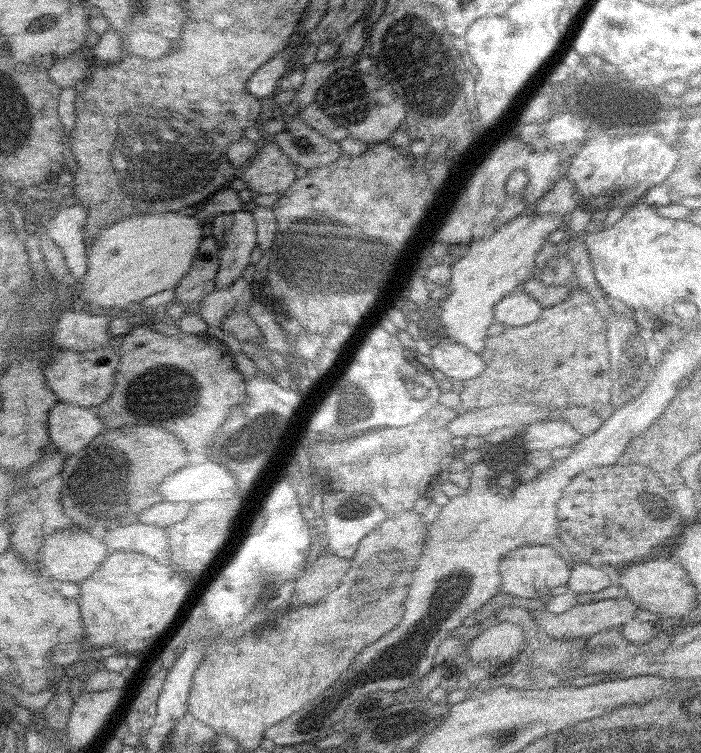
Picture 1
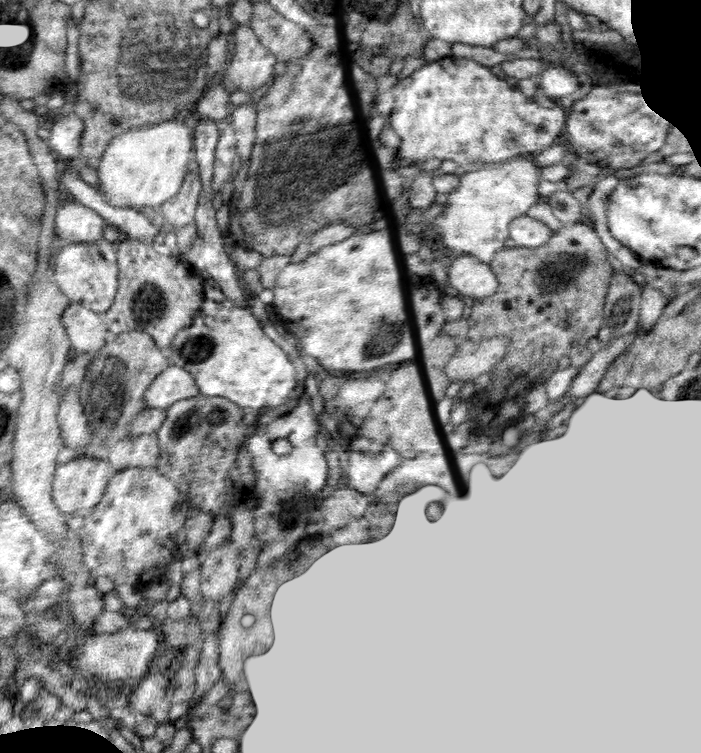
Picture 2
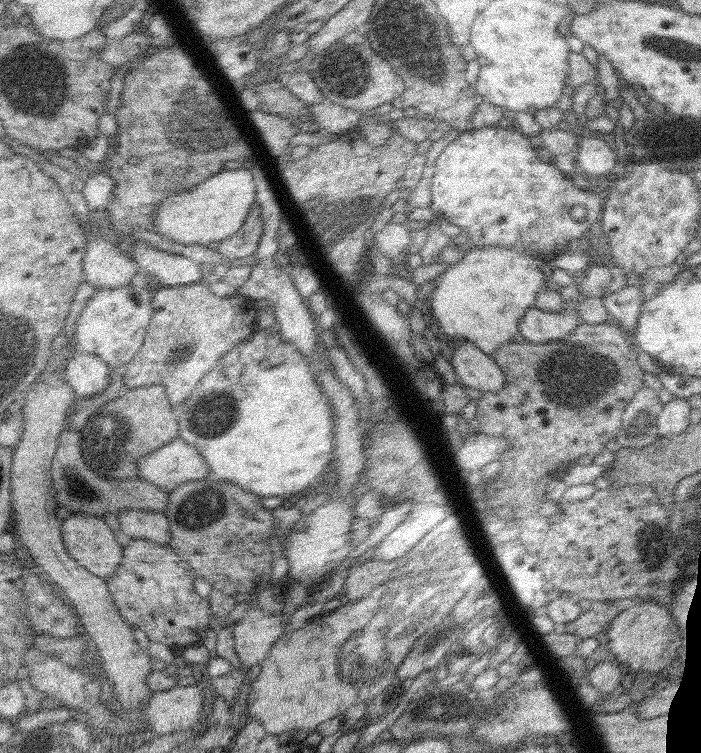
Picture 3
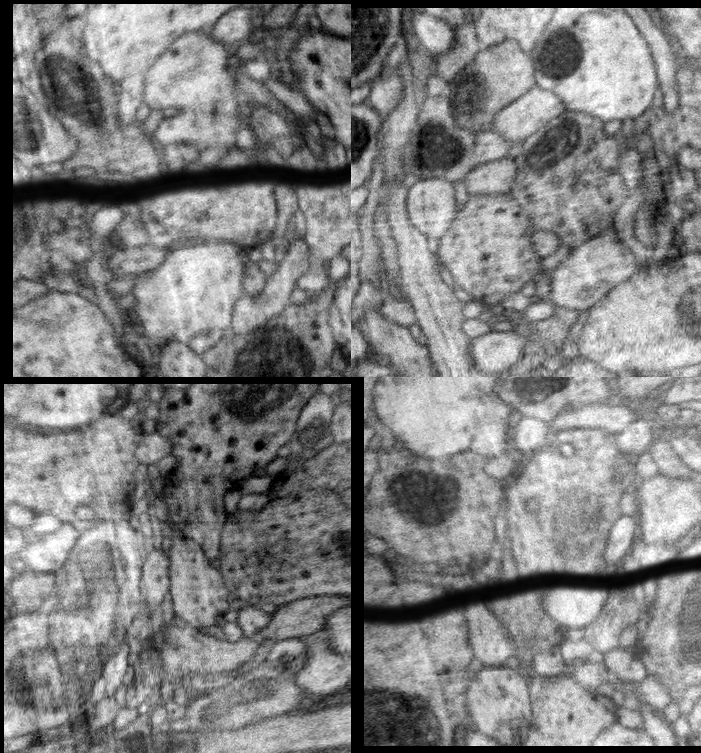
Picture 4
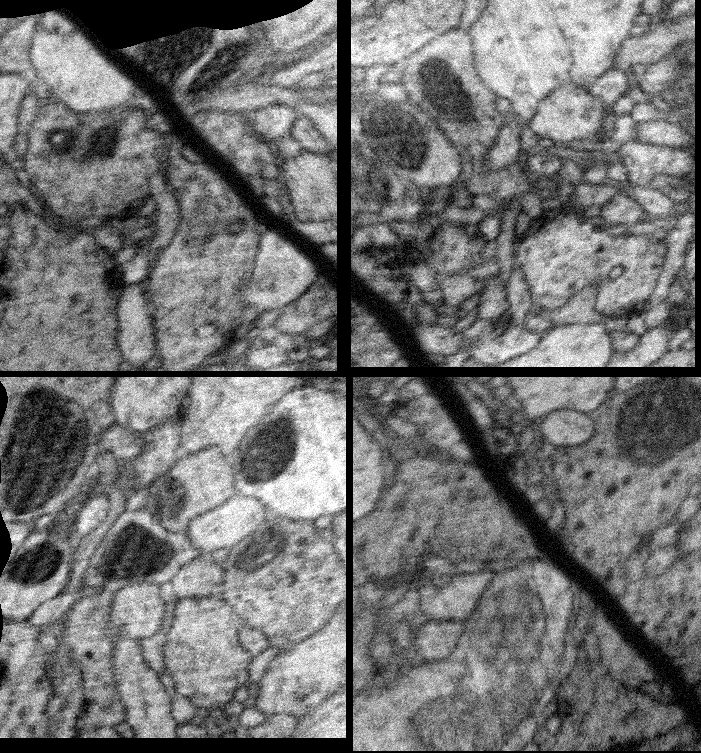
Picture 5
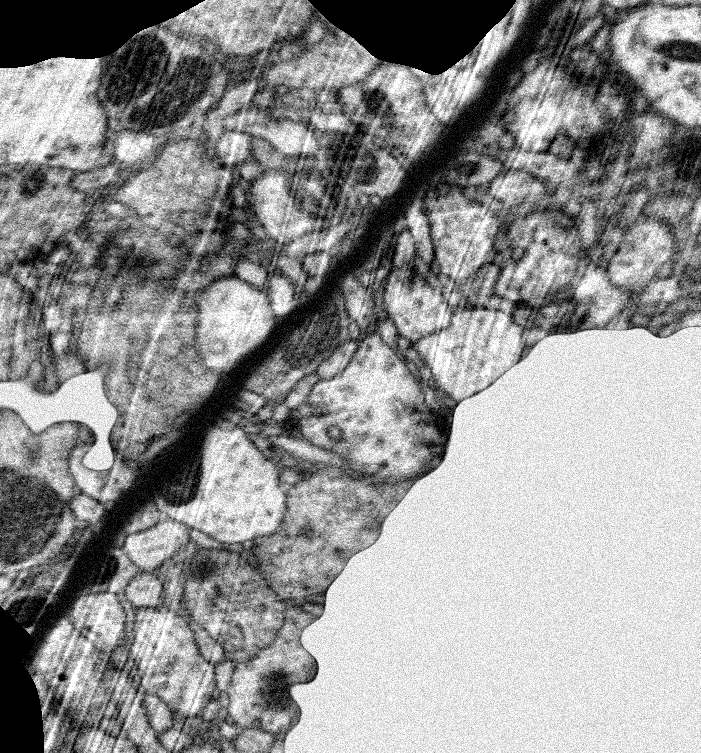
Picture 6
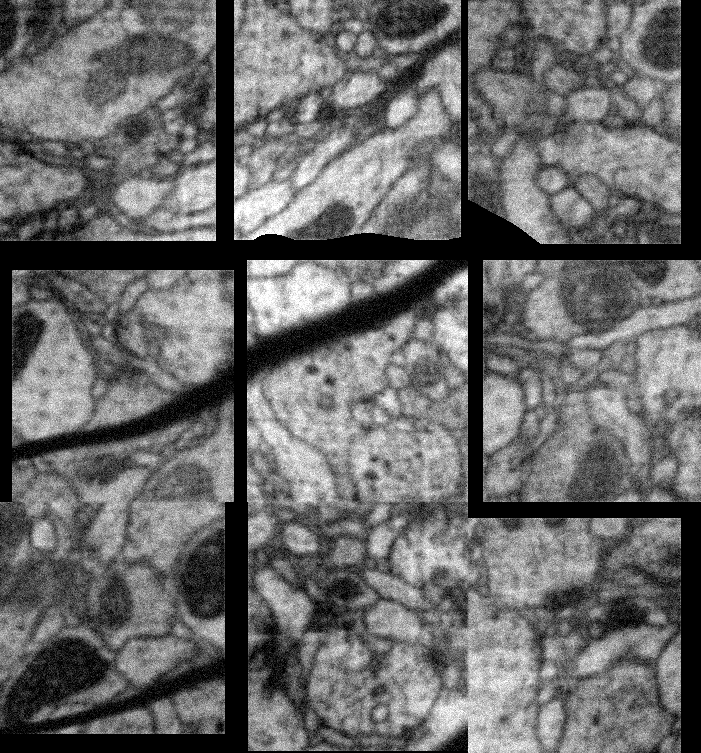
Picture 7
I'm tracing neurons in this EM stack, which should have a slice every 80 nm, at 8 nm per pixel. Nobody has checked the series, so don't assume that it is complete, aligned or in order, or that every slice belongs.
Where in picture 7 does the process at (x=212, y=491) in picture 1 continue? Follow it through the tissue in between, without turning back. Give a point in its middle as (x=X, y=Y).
(x=143, y=662)

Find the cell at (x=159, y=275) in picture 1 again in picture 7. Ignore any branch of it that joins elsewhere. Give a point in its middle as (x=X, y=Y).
(x=493, y=416)

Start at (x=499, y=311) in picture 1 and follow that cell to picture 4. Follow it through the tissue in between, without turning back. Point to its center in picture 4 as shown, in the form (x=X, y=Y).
(x=276, y=296)

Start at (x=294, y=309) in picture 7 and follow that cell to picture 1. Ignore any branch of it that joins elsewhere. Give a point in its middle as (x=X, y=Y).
(x=490, y=271)

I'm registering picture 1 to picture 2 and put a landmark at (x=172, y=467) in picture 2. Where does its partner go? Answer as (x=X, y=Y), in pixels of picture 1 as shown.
(x=179, y=562)

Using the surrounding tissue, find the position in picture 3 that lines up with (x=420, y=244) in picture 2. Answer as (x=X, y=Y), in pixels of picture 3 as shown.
(x=425, y=315)

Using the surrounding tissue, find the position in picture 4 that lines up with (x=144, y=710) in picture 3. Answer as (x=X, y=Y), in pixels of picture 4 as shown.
(x=455, y=353)

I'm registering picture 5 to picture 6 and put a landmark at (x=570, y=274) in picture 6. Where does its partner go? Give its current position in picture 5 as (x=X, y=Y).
(x=659, y=285)

